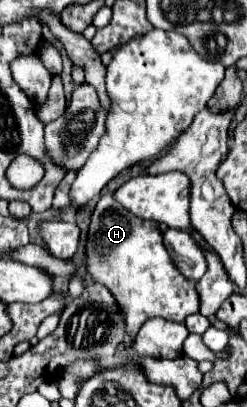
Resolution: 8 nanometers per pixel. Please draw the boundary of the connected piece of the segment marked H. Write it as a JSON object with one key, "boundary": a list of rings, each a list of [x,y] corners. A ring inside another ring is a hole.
{"boundary":[[[111,194],[101,196],[91,214],[85,242],[85,270],[115,296],[127,334],[137,334],[149,318],[159,316],[183,324],[189,314],[199,312],[197,284],[187,280],[175,266],[163,244],[159,224],[133,216]]]}

